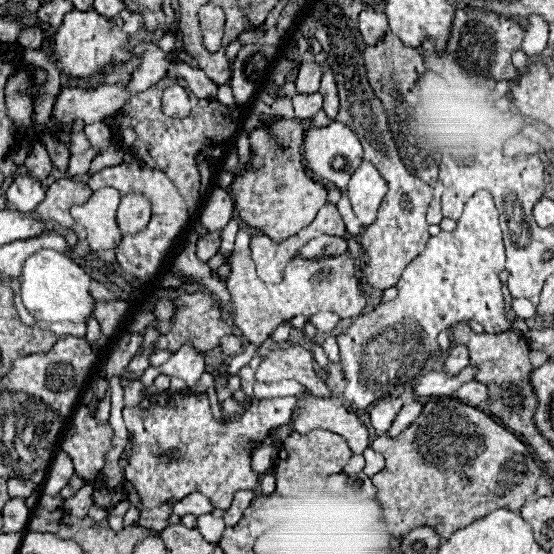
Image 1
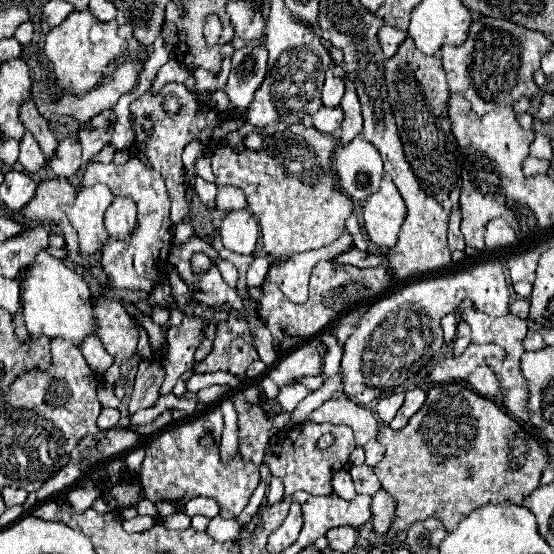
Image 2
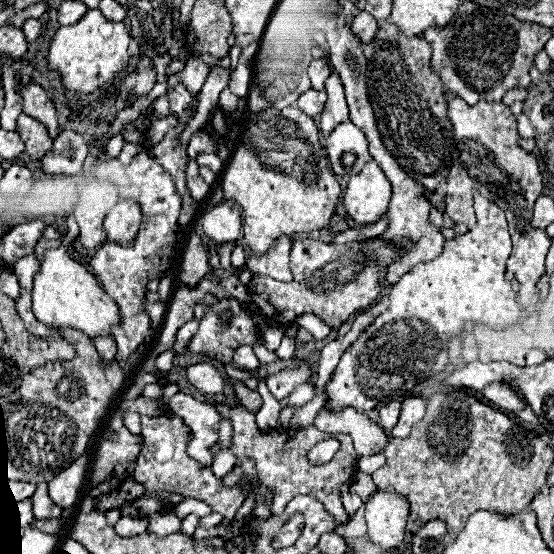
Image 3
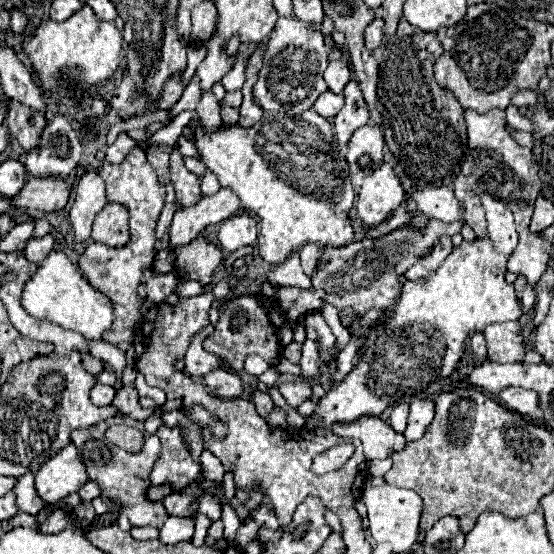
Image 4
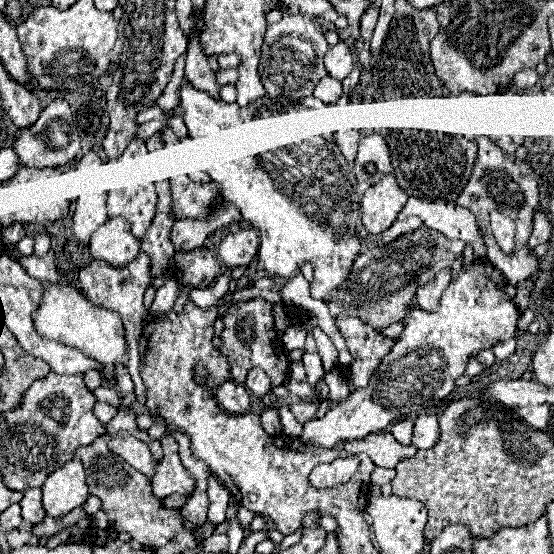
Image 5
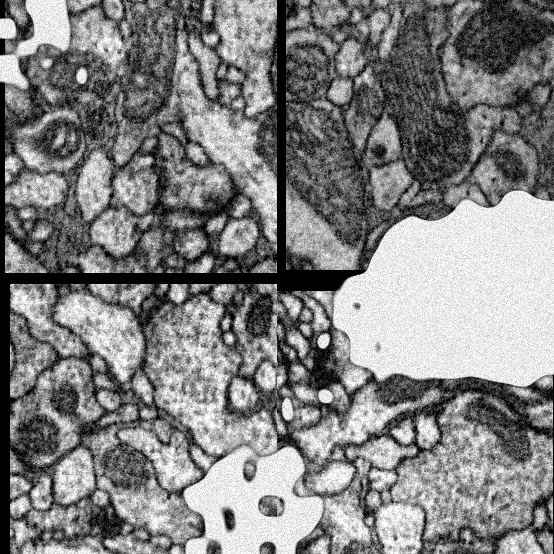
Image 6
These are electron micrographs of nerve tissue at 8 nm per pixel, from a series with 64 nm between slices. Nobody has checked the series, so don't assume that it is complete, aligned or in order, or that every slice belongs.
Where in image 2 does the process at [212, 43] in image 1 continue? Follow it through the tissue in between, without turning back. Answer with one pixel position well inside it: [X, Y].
[213, 30]

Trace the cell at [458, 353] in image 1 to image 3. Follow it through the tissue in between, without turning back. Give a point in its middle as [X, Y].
[470, 349]

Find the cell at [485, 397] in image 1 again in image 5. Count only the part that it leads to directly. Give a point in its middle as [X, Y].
[540, 417]

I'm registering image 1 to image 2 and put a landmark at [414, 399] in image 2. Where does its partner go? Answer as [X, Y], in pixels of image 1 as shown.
[413, 408]

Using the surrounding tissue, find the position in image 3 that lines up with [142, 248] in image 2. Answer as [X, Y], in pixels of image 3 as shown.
[150, 244]

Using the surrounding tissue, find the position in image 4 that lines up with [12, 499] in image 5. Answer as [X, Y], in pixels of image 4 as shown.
[9, 484]

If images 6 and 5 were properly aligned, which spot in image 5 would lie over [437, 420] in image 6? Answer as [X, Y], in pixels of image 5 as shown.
[441, 420]

